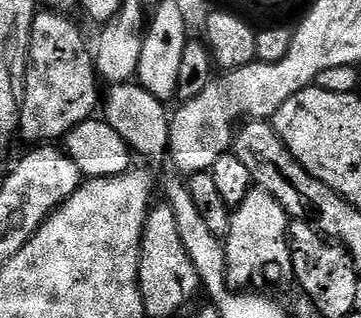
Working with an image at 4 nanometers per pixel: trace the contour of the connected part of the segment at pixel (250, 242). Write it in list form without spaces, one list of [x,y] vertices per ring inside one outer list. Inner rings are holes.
[[[252,187],[251,193],[232,211],[229,234],[223,240],[228,288],[247,290],[255,279],[267,284],[290,285],[294,281],[293,258],[287,241],[288,223],[289,217],[281,202],[273,194]]]

